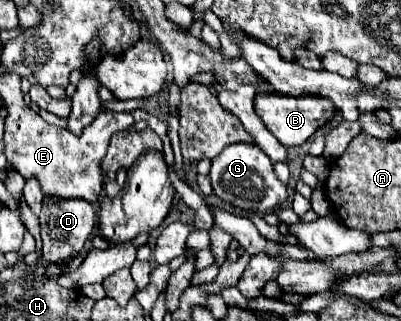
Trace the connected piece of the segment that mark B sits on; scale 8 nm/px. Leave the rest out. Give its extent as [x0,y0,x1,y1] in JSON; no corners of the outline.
[254,91,337,147]

